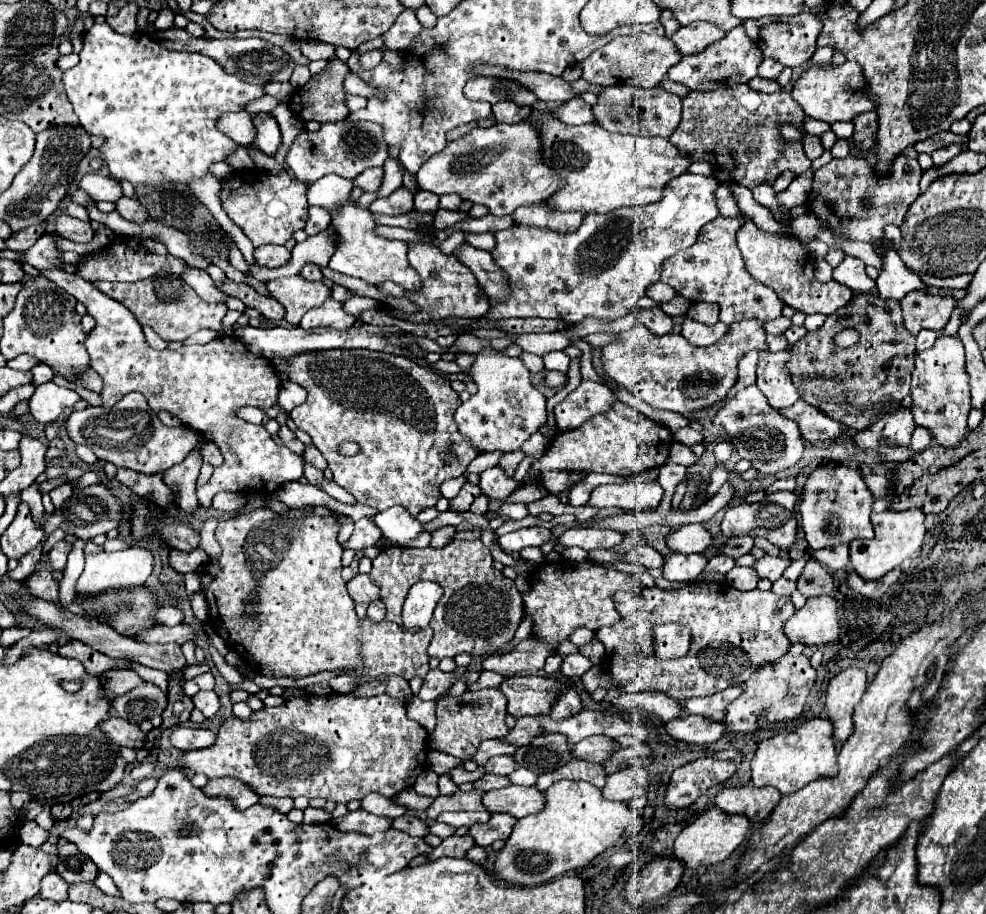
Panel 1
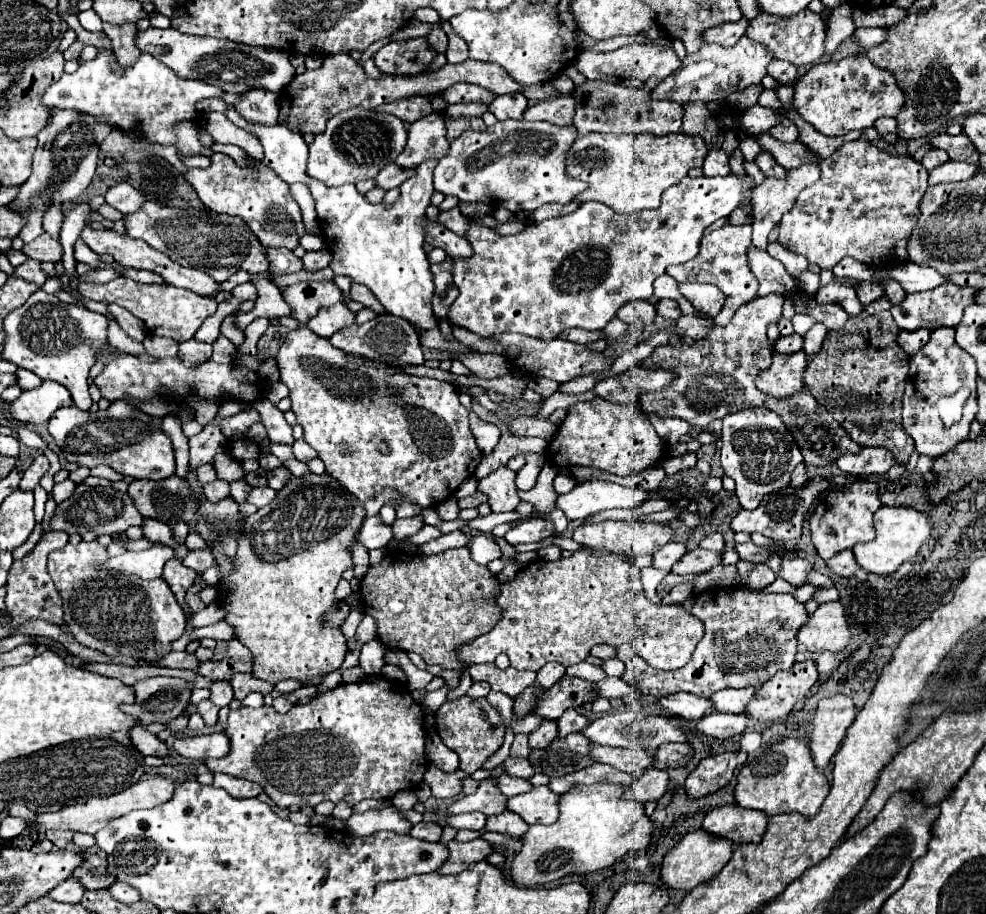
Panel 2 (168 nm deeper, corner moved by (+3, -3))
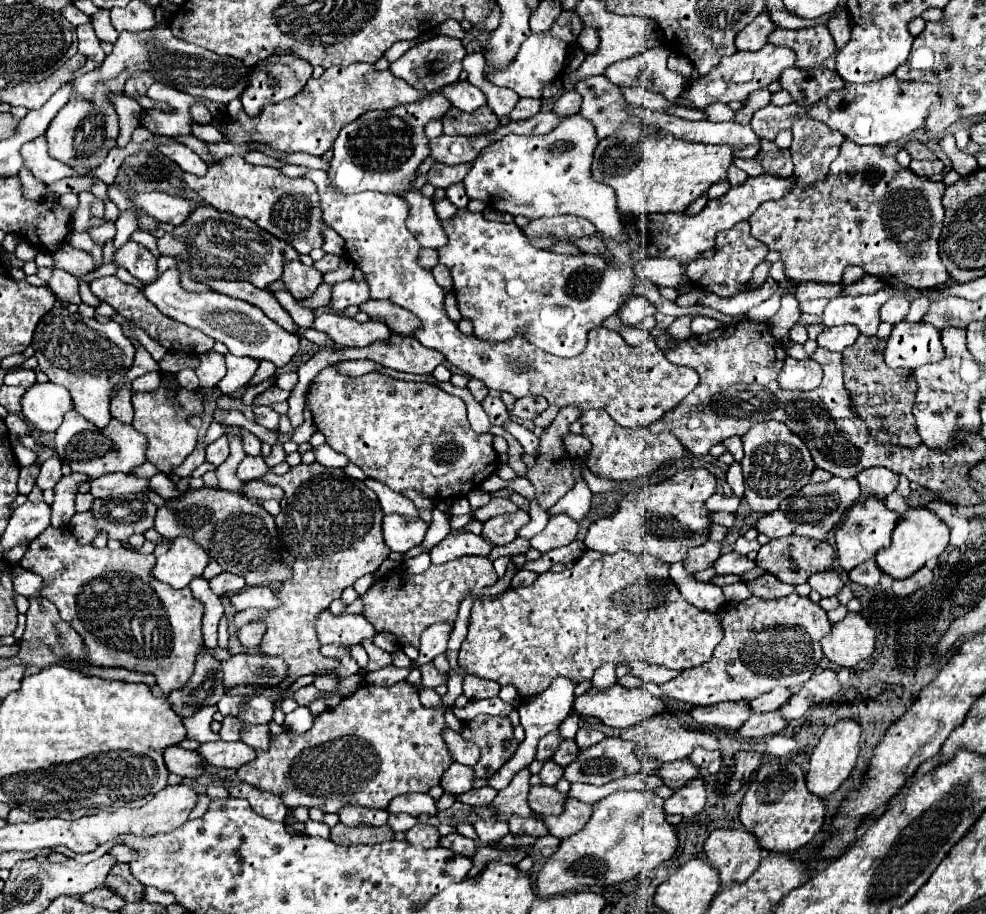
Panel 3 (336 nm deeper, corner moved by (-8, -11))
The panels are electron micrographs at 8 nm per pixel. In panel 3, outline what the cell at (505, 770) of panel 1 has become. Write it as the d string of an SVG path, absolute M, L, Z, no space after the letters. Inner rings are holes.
M547 760L539 772L541 784L545 786L555 786L561 776L563 776L563 768L559 764L553 764L553 760Z

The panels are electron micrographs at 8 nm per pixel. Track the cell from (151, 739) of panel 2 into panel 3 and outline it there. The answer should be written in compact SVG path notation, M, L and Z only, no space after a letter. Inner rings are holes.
M169 746L163 750L167 770L183 778L197 778L203 774L203 760L197 752L183 750L179 746Z

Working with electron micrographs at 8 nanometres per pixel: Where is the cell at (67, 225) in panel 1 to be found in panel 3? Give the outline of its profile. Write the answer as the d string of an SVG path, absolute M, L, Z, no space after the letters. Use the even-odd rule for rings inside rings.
M125 242L121 248L113 252L113 262L125 270L129 270L143 284L151 284L157 280L157 256L151 254L149 248L137 242Z

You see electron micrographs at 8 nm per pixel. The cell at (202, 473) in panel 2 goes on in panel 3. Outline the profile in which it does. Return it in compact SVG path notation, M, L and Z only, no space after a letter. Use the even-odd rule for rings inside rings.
M245 456L245 460L237 466L237 478L243 480L243 482L249 482L253 478L259 478L265 472L269 472L269 468L267 468L263 456L257 456L257 458Z

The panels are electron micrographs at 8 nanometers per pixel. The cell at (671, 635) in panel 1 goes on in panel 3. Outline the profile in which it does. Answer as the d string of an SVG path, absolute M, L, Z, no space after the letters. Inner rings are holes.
M587 550L571 570L549 570L531 586L509 588L493 602L475 602L469 618L469 634L459 650L459 666L469 674L495 680L501 686L513 684L519 696L529 698L541 694L557 676L567 676L575 682L593 678L593 672L603 662L641 660L671 670L701 666L711 660L721 636L721 624L715 614L697 610L681 598L677 584L669 576L669 566L663 560L651 554L631 554L625 550L615 554ZM629 586L635 586L631 596L625 592ZM647 598L657 598L657 606L653 608L653 604L647 604Z

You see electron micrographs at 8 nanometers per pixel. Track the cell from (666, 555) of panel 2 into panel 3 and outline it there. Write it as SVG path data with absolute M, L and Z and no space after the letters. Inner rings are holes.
M705 542L697 548L691 548L685 558L683 558L683 568L687 572L699 572L699 570L705 570L713 564L713 560L717 560L717 556L721 554L721 544L719 542Z

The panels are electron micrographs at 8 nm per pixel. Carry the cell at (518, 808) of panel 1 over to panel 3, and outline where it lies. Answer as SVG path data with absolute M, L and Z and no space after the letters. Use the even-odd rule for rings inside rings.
M567 798L561 814L557 814L557 816L535 814L535 816L539 816L543 820L549 834L553 834L557 838L565 838L565 836L571 836L573 832L577 832L585 826L585 820L589 818L589 812L591 812L589 804L581 804L579 800Z

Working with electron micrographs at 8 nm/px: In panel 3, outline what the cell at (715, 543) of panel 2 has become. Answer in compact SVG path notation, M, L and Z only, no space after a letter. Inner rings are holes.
M741 536L741 538L737 538L737 542L735 542L735 546L733 546L733 552L741 554L741 556L747 556L749 552L757 552L759 548L761 548L761 546L759 546L757 540L749 542L749 540L745 540L745 538Z

